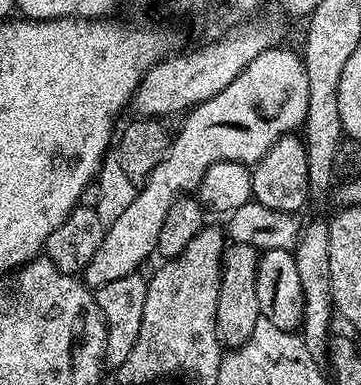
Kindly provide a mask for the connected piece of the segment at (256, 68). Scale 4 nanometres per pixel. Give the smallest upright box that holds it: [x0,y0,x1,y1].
[83,46,307,290]

